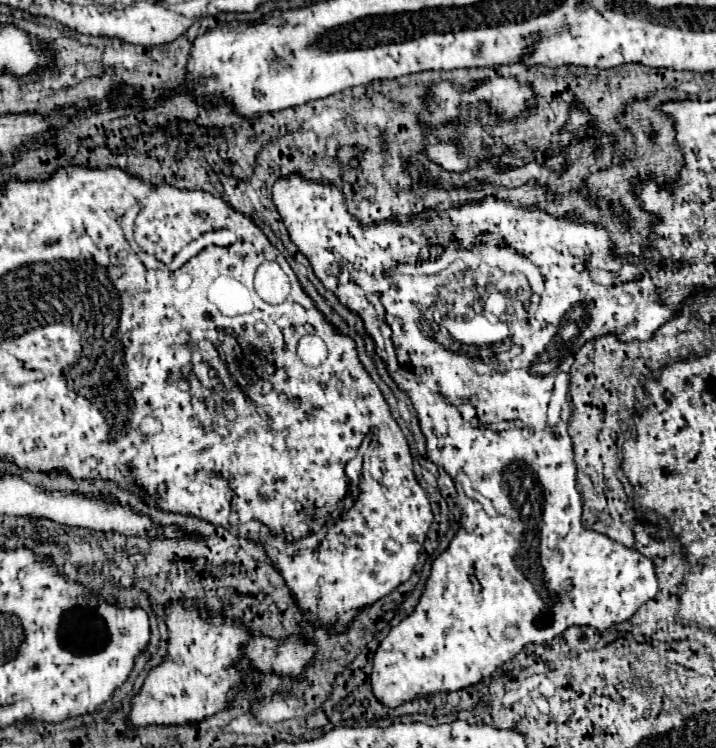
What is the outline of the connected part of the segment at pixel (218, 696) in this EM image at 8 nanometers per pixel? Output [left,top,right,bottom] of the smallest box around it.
[132,604,316,726]

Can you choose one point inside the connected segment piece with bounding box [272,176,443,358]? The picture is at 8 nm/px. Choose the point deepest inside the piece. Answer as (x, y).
(335, 244)

